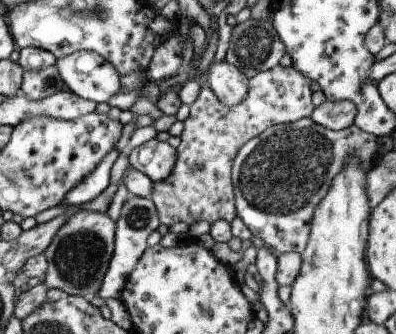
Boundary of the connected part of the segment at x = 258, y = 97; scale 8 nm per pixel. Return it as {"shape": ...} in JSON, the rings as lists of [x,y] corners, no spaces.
{"shape":[[[192,24],[189,28],[189,34],[193,39],[193,51],[188,67],[194,67],[193,79],[199,84],[199,92],[196,99],[190,105],[188,117],[183,120],[183,129],[179,135],[180,143],[175,148],[177,159],[170,171],[170,174],[161,181],[152,183],[152,192],[148,196],[155,206],[157,217],[161,224],[170,227],[179,222],[193,223],[199,220],[206,220],[210,225],[217,220],[234,220],[236,209],[234,204],[233,186],[231,183],[231,164],[236,156],[238,149],[251,138],[264,132],[266,128],[272,125],[282,123],[291,123],[301,118],[308,117],[314,110],[310,101],[311,90],[309,80],[302,76],[292,67],[273,66],[270,70],[259,72],[252,78],[249,78],[247,84],[246,96],[233,107],[224,106],[211,91],[207,84],[207,72],[198,69],[200,52],[205,49],[205,37],[202,28]]]}

